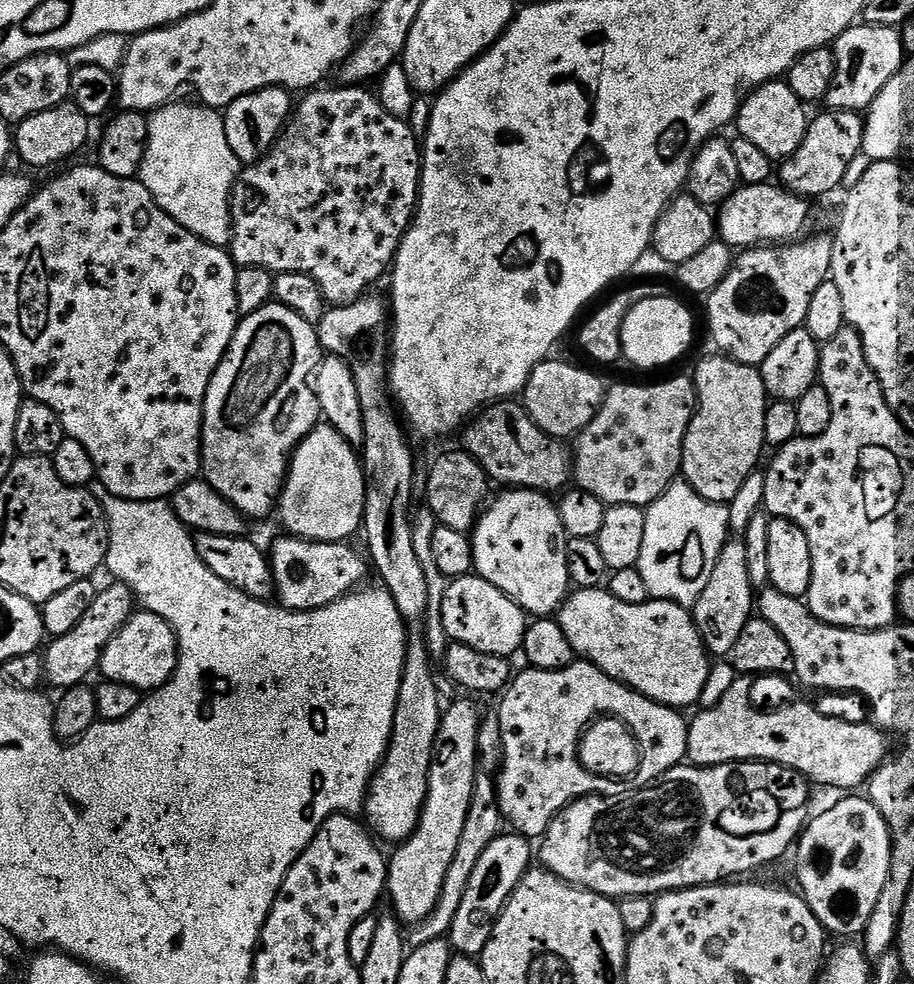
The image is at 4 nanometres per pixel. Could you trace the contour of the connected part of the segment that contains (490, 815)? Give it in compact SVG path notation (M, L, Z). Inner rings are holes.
M477 773L474 786L474 797L471 798L470 811L466 816L465 829L462 830L461 841L458 842L458 851L454 856L450 869L446 872L446 879L442 886L442 894L439 895L438 906L432 911L420 925L417 925L411 934L408 942L412 948L420 947L422 944L444 938L449 929L452 928L454 917L458 914L459 903L469 885L470 875L474 872L474 867L478 864L478 859L482 852L486 850L490 842L501 833L502 817L500 805L496 801L495 779L489 773Z

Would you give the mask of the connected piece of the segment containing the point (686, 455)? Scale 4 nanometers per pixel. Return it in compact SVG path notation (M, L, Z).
M723 354L708 356L696 368L694 383L696 386L696 411L692 413L692 421L684 439L682 454L683 479L688 481L693 490L702 494L710 502L727 504L738 494L738 489L752 472L757 471L760 455L766 452L764 431L766 430L766 410L770 397L759 367L743 364Z

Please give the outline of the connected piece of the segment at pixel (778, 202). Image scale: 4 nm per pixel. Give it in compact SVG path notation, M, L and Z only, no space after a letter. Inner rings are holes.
M772 182L744 184L719 205L716 214L716 231L719 239L733 250L795 242L809 231L807 230L810 218L808 204L809 201L805 197L796 196Z

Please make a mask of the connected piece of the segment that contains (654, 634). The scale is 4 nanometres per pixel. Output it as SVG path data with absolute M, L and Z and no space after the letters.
M607 587L576 588L569 591L558 613L562 634L570 641L573 653L581 661L598 666L619 684L634 689L638 694L650 698L668 708L685 710L700 700L704 687L708 684L708 660L710 653L698 634L698 626L689 609L675 604L673 600L654 600L649 598L638 606L621 602L610 594Z

